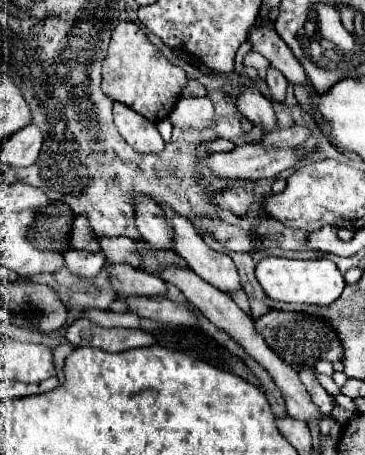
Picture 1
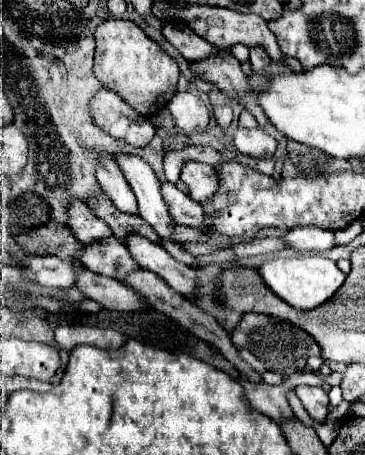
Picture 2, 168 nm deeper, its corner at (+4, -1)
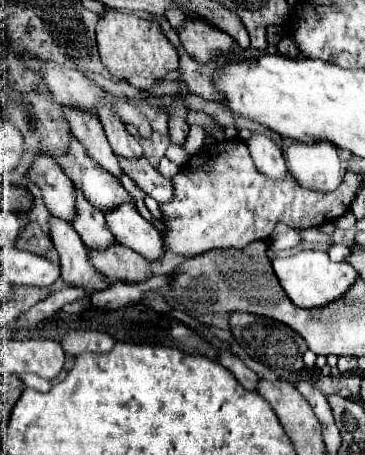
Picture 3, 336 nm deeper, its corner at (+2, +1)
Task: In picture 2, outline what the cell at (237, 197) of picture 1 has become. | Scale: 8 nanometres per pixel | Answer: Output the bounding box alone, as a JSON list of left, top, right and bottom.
[181,162,219,202]

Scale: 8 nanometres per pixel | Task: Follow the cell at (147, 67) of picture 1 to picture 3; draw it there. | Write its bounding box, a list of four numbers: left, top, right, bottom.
[97,8,179,90]

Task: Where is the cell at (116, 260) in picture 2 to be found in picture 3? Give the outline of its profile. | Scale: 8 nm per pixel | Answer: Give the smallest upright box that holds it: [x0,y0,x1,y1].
[73,194,115,250]

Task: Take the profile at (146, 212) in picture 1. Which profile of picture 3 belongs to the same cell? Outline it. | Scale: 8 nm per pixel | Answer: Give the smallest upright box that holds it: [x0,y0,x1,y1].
[65,108,123,178]

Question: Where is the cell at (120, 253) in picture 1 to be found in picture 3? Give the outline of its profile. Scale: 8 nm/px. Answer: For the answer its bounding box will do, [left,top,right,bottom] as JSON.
[29,156,77,222]

